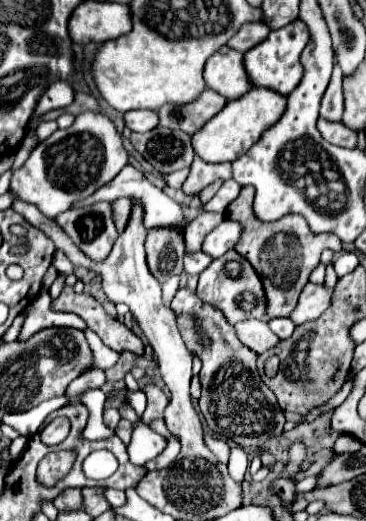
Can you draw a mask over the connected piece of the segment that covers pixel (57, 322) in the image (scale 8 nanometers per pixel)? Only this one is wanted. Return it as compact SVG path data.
M43 288L39 292L39 298L35 300L29 316L25 318L25 324L23 324L21 332L19 332L17 342L25 342L33 334L37 334L37 332L41 332L45 328L51 328L51 326L57 326L57 328L65 328L67 326L67 328L77 328L77 330L83 330L83 332L87 330L87 324L79 316L65 314L65 312L55 312L55 310L49 308L49 304L51 304L51 296Z

